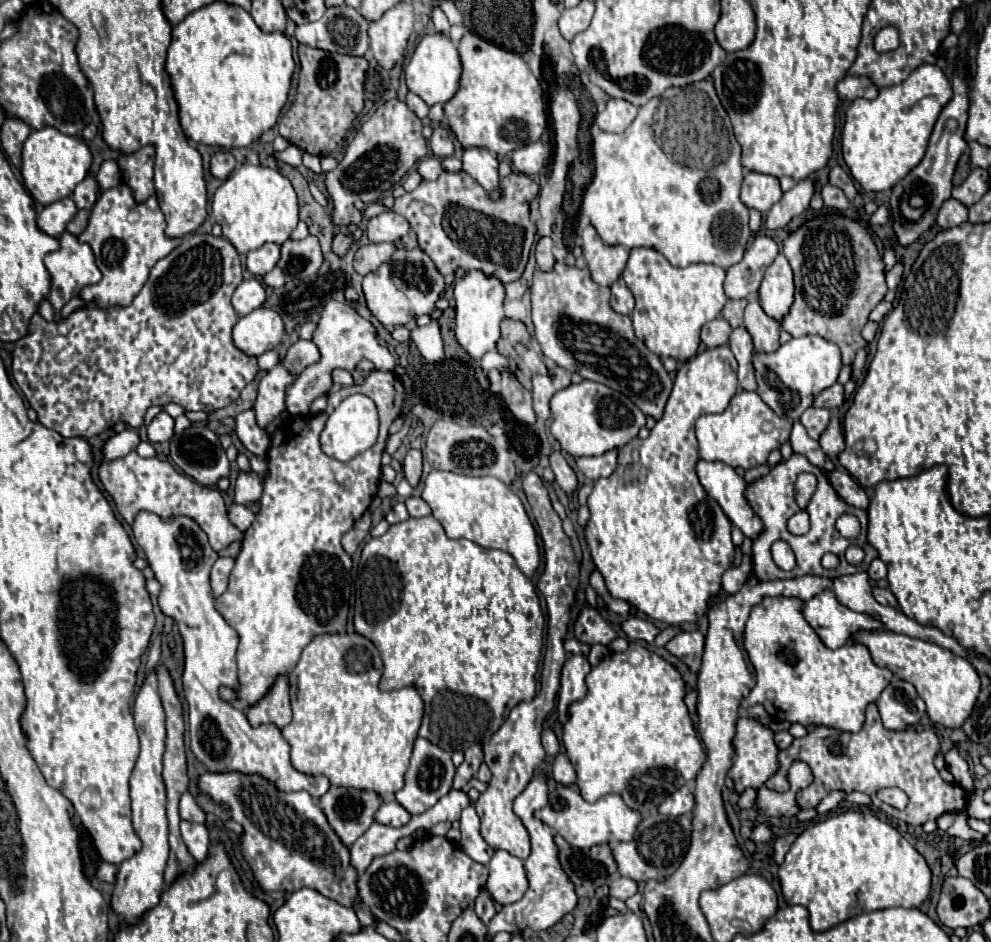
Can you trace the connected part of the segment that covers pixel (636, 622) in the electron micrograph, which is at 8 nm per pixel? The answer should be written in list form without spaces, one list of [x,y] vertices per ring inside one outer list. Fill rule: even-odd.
[[[629,618],[621,624],[625,636],[629,640],[641,640],[641,642],[647,642],[648,645],[652,645],[655,640],[655,636],[659,634],[659,628],[649,622],[649,620],[641,620],[641,618]]]

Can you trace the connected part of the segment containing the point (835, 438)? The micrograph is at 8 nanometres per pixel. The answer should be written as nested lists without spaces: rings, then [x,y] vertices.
[[[833,414],[831,416],[831,422],[827,426],[827,430],[821,434],[819,438],[819,444],[823,448],[823,452],[831,458],[837,458],[837,454],[845,448],[845,440],[843,440],[843,430],[841,430],[841,422],[839,422],[839,416]]]

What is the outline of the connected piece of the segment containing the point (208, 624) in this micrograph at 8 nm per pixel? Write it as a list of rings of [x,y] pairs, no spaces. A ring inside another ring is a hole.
[[[139,512],[133,520],[133,534],[137,544],[145,550],[149,566],[155,572],[155,578],[161,582],[159,606],[165,616],[173,618],[179,626],[179,632],[185,642],[185,670],[183,670],[183,692],[189,702],[189,724],[191,724],[191,752],[209,772],[241,772],[241,774],[259,774],[271,784],[275,784],[281,792],[297,792],[305,790],[313,798],[321,798],[329,790],[329,780],[325,776],[307,776],[297,772],[289,760],[289,744],[281,736],[281,730],[273,724],[253,728],[245,716],[245,712],[233,708],[229,702],[221,700],[217,690],[219,686],[237,686],[237,662],[235,652],[239,644],[237,632],[223,620],[223,616],[215,610],[215,598],[209,584],[209,570],[219,558],[217,552],[209,546],[207,534],[199,528],[199,524],[189,516],[173,516],[173,518],[159,518],[151,512]]]

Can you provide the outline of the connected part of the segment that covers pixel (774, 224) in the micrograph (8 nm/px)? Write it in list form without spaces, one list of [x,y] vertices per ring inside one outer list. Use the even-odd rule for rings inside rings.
[[[801,180],[797,182],[789,192],[783,194],[783,198],[771,206],[771,210],[765,214],[765,222],[769,222],[769,230],[785,228],[791,218],[803,214],[809,208],[813,196],[813,182]]]

